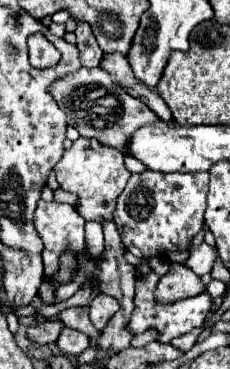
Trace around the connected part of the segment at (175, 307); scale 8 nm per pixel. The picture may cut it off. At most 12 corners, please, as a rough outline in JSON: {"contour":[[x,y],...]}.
{"contour":[[157,274],[137,280],[135,334],[153,328],[159,342],[191,332],[205,322],[213,298],[207,290],[159,304]]}

